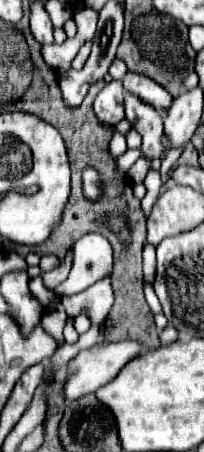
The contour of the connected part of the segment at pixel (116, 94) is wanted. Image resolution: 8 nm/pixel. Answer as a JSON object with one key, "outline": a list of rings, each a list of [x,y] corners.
{"outline":[[[113,80],[107,84],[95,98],[95,116],[107,124],[107,126],[117,126],[125,114],[123,114],[123,84],[119,80]]]}

